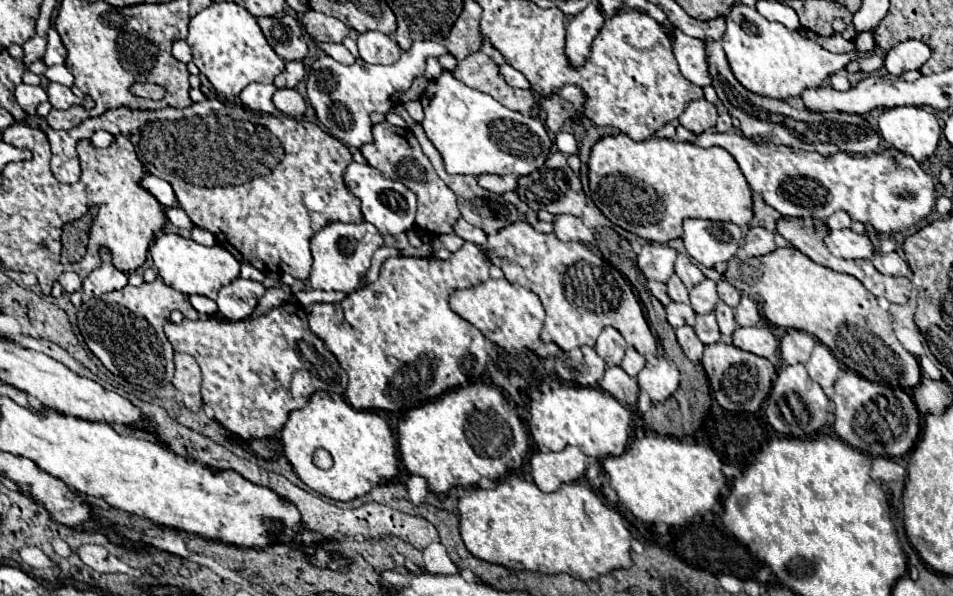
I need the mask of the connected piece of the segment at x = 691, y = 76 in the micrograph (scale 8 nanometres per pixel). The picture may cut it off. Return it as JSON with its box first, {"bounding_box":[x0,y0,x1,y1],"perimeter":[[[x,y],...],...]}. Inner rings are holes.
{"bounding_box":[664,25,712,87],"perimeter":[[[672,25],[672,29],[664,31],[672,37],[672,47],[674,47],[674,57],[680,65],[682,75],[692,81],[698,87],[712,85],[712,77],[708,73],[708,61],[706,61],[706,45],[702,39],[694,39],[680,31],[678,27]]]}

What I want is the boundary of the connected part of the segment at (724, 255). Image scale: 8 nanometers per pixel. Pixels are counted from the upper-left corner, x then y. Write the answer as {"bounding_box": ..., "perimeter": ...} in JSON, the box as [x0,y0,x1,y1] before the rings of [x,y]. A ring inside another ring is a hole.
{"bounding_box":[682,219,744,265],"perimeter":[[[684,219],[682,241],[686,251],[702,265],[726,263],[740,249],[744,233],[738,225],[708,219]]]}

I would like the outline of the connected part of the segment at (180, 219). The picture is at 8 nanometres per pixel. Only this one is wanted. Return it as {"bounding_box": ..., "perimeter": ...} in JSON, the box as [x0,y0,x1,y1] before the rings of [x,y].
{"bounding_box":[162,207,192,231],"perimeter":[[[162,207],[164,215],[168,217],[168,221],[180,229],[190,231],[192,229],[192,221],[188,221],[188,215],[180,209],[180,207]]]}

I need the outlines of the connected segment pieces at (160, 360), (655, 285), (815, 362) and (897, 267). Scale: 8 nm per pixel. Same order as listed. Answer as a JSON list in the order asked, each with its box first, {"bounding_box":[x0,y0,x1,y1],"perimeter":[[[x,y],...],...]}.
[{"bounding_box":[78,277,232,389],"perimeter":[[[156,277],[156,281],[142,283],[140,287],[126,285],[120,293],[110,291],[100,297],[84,297],[82,307],[78,309],[78,329],[90,351],[106,369],[144,389],[156,389],[170,383],[174,375],[174,349],[162,329],[174,309],[194,321],[212,317],[232,321],[218,311],[213,315],[196,313],[184,293],[168,287],[160,277]]]},{"bounding_box":[648,281,670,305],"perimeter":[[[648,281],[648,287],[650,287],[652,295],[654,295],[662,305],[668,305],[668,303],[670,303],[670,297],[668,297],[668,293],[666,293],[666,285],[664,285],[664,283]]]},{"bounding_box":[806,343,848,401],"perimeter":[[[816,343],[814,351],[812,351],[812,357],[806,363],[806,369],[808,369],[810,377],[816,383],[822,385],[824,393],[831,401],[834,393],[836,393],[836,389],[834,389],[836,387],[836,379],[840,379],[842,373],[848,371],[848,368],[836,361],[832,351],[822,343]]]},{"bounding_box":[872,253,910,277],"perimeter":[[[878,253],[872,257],[872,265],[884,273],[884,275],[904,275],[904,277],[910,277],[910,269],[908,269],[908,263],[898,255],[898,253]]]}]

